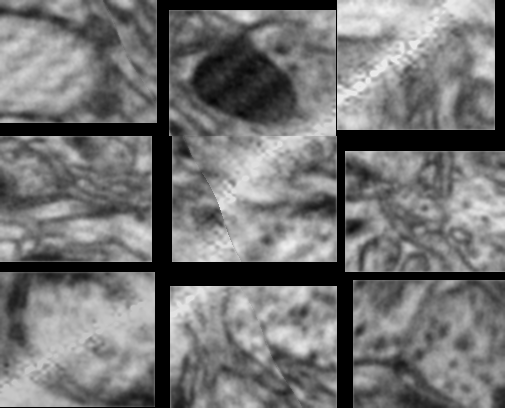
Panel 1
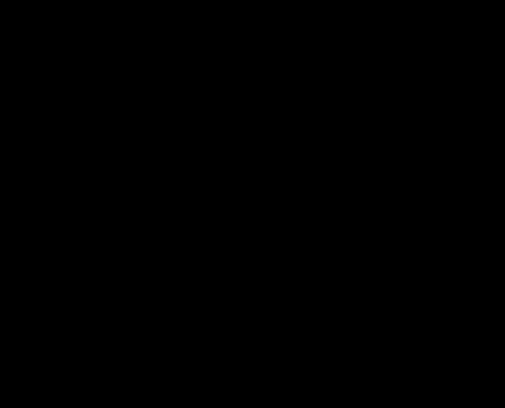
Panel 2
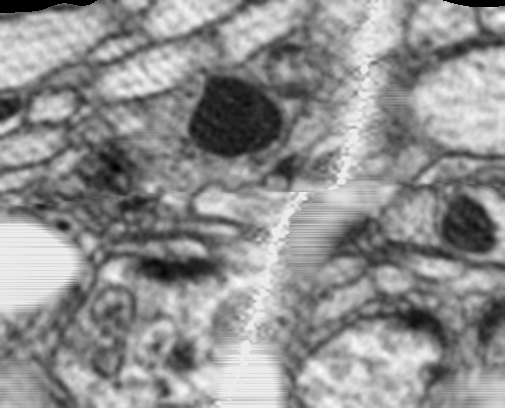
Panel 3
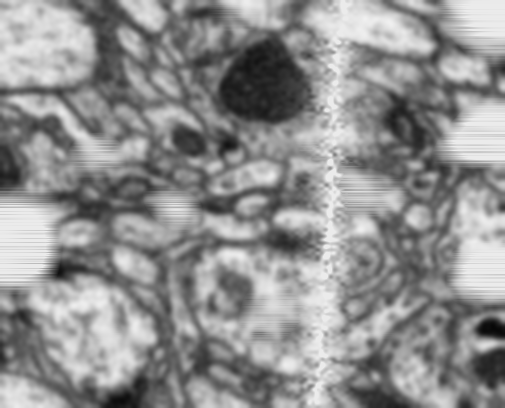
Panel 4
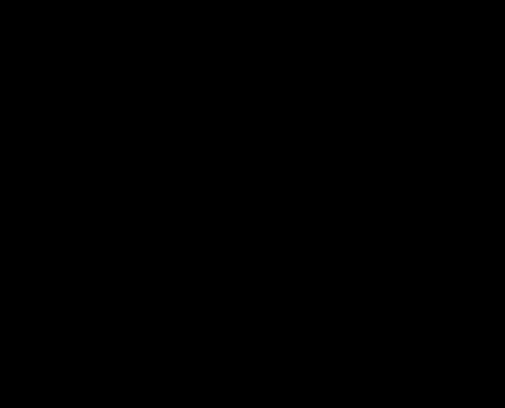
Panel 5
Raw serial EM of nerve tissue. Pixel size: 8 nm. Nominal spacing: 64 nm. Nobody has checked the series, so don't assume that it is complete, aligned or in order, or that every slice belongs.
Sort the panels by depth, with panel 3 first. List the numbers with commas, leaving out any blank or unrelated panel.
3, 4, 1

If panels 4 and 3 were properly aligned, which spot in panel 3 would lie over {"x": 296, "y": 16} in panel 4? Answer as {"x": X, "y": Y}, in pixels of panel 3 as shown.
{"x": 195, "y": 58}

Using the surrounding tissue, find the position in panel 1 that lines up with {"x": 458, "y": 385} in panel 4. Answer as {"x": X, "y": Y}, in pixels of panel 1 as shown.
{"x": 501, "y": 385}

